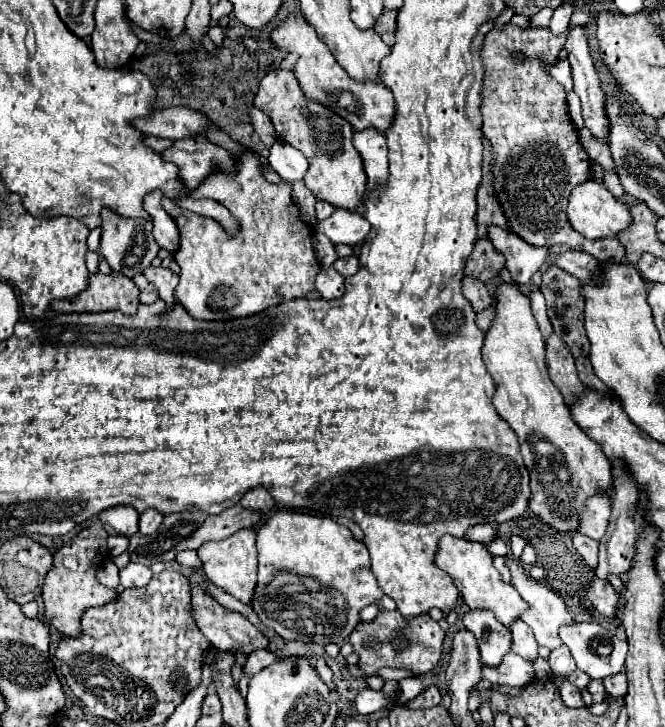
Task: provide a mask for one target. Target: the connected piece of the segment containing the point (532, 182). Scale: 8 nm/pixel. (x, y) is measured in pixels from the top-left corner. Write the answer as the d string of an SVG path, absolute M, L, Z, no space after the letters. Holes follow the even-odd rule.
M507 23L507 25L503 25L503 27L493 29L493 31L487 35L487 39L485 39L485 45L483 45L485 81L483 81L483 107L481 107L481 113L483 113L483 135L485 135L485 139L489 139L489 143L493 145L493 187L495 187L495 197L499 199L499 205L503 207L503 211L505 211L505 215L507 215L507 221L509 221L509 225L511 225L511 229L513 229L513 233L519 235L521 239L525 239L527 243L531 243L531 245L535 245L535 247L569 245L571 249L585 251L585 253L593 255L597 261L601 261L601 259L611 259L611 257L613 257L615 261L621 263L621 261L625 261L625 251L623 251L623 245L619 245L619 239L617 239L617 237L605 237L605 239L597 239L597 241L585 239L583 235L579 235L579 233L571 227L571 223L569 223L569 219L567 219L567 213L565 213L567 201L569 201L569 195L571 195L571 189L591 179L591 159L589 159L589 155L585 153L585 149L581 147L581 143L579 143L579 133L577 133L577 129L575 129L575 125L573 125L573 121L571 121L571 117L569 117L567 93L565 93L563 85L557 83L557 81L545 71L545 67L559 63L559 51L565 47L563 35L567 35L567 31L561 33L561 35L553 35L553 33L549 31L549 27L527 27L527 29L521 29L521 27L513 25L513 23ZM515 53L521 53L523 59L521 59L521 61L515 59Z

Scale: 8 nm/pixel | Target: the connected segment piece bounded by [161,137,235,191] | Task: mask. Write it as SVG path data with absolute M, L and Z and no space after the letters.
M205 137L173 141L173 145L165 149L161 157L179 167L179 177L183 179L183 185L187 187L187 191L193 191L195 187L199 187L199 183L215 167L235 171L235 159L229 155L229 151L209 143Z

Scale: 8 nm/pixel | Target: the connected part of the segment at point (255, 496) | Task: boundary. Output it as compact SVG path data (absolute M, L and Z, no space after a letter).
M259 485L259 487L253 487L251 491L247 491L247 495L243 495L241 505L255 507L255 511L259 511L261 515L267 517L271 513L271 509L275 507L275 501L271 499L271 493L263 485Z

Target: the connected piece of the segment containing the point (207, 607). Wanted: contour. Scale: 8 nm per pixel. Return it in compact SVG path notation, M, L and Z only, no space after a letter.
M191 587L191 613L193 613L193 619L199 627L199 631L211 641L211 645L215 649L221 649L221 651L241 649L245 653L251 653L255 649L267 649L267 637L257 627L253 627L241 613L219 605L201 587Z

